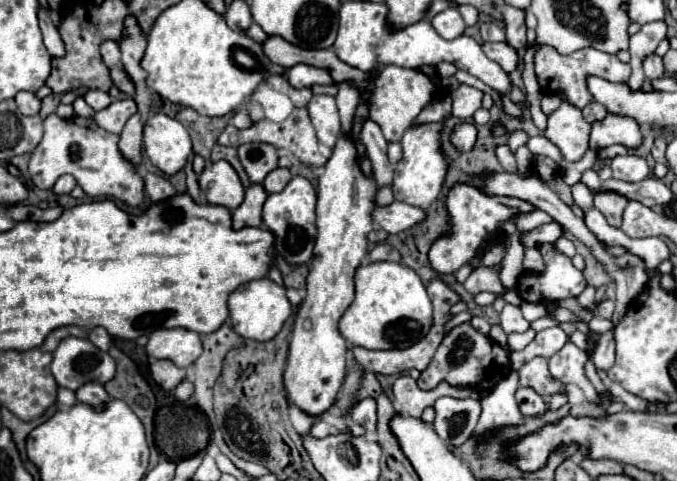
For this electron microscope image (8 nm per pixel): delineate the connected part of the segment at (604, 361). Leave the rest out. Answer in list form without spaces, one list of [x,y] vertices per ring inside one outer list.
[[[609,329],[607,333],[601,335],[591,361],[595,363],[597,369],[605,369],[605,371],[613,365],[613,361],[615,361],[615,335],[613,335],[613,329]]]

